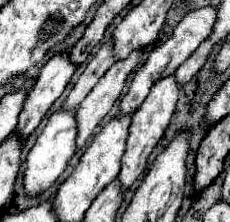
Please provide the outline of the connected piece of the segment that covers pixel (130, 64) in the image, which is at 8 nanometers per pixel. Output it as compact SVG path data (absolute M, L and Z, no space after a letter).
M135 50L125 62L115 62L105 76L97 82L97 86L87 94L85 102L81 102L79 110L75 112L77 122L77 150L81 150L93 130L99 126L99 122L105 118L105 114L113 108L117 98L121 96L121 90L125 86L125 80L129 72L139 64L143 50Z

